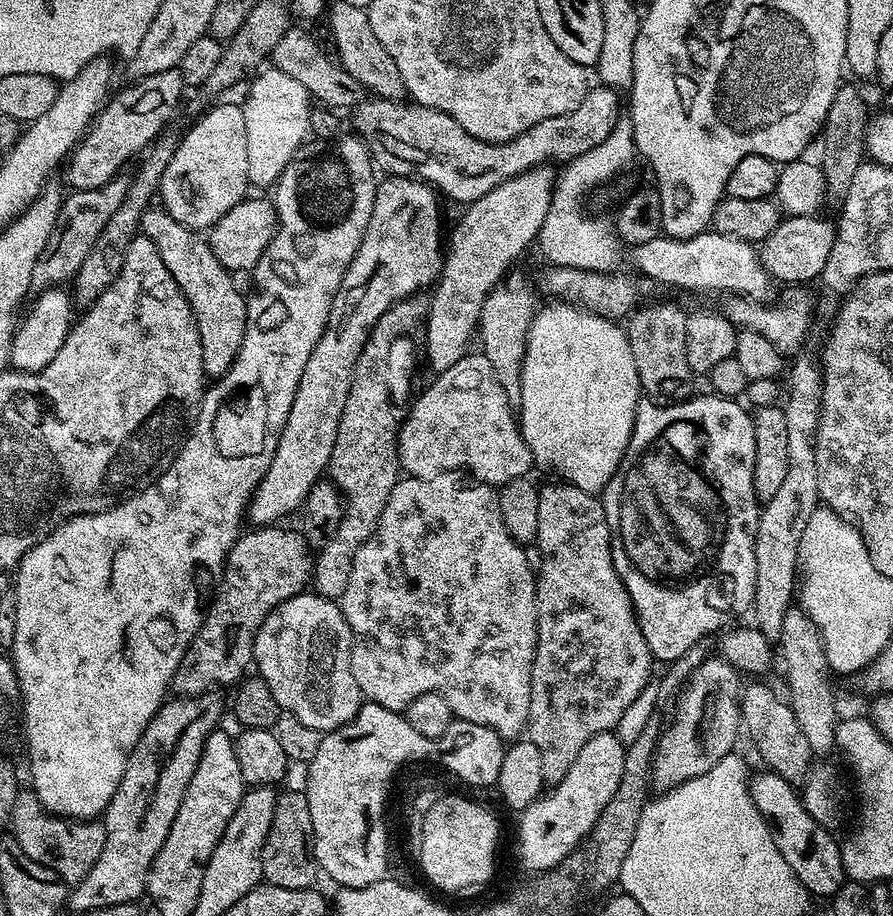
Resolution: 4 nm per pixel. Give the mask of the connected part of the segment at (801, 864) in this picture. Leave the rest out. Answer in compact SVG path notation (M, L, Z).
M763 771L751 777L748 793L752 795L754 806L758 806L758 814L762 814L774 838L774 846L778 846L778 854L786 858L786 866L794 870L794 874L809 894L816 898L832 897L844 885L846 879L840 853L841 841L837 838L835 840L825 825L810 818L801 793L793 785L787 784L774 771Z

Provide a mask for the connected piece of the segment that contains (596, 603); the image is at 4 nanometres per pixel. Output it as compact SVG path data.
M567 482L543 485L538 494L538 534L535 545L541 552L536 576L536 653L530 670L530 710L526 738L538 746L545 785L555 786L566 778L582 746L599 732L617 727L630 704L653 679L652 652L642 638L640 623L630 594L614 566L609 513L599 495L578 490Z

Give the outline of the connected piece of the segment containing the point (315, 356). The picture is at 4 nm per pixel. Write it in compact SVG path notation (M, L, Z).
M388 176L377 183L376 193L374 194L374 210L370 210L370 222L366 222L366 234L362 234L362 242L358 246L358 254L354 254L354 258L350 262L350 266L346 270L338 290L334 294L334 302L330 306L330 318L326 318L326 330L322 330L322 338L318 338L318 346L314 346L314 350L310 350L310 359L306 361L306 370L302 370L302 382L298 382L298 394L294 394L294 406L290 406L290 414L286 418L286 426L278 438L278 450L274 450L274 458L270 462L262 482L254 490L252 501L248 503L246 516L249 521L253 520L251 522L253 525L276 526L283 521L280 520L283 516L288 516L291 512L292 515L299 513L301 506L304 504L306 494L310 494L310 486L314 486L317 480L325 475L328 459L334 450L334 438L338 434L338 422L342 418L342 410L346 406L346 394L350 394L350 382L352 381L354 362L358 362L358 354L362 354L362 346L366 346L366 338L370 334L374 322L378 322L378 318L382 318L382 314L386 314L386 310L390 310L390 306L394 306L399 300L405 300L407 296L423 293L425 290L431 289L436 281L439 280L440 272L444 269L442 242L440 246L440 203L442 203L441 197L432 185L425 184L424 181L417 180L411 176Z

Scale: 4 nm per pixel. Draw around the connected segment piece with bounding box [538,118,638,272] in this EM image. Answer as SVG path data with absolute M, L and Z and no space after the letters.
M622 118L614 126L614 130L610 130L610 134L606 138L602 138L602 142L598 142L598 146L594 146L594 150L586 150L586 154L567 161L563 167L565 168L564 172L562 170L559 173L556 188L552 192L550 210L546 214L546 222L542 222L538 237L538 249L540 248L541 254L548 259L549 265L558 268L570 266L574 270L590 270L591 272L614 272L621 267L620 251L622 251L622 245L620 237L616 234L613 221L609 217L607 220L604 216L595 216L594 213L587 212L584 209L584 199L595 188L602 187L607 180L614 179L632 159L635 161L637 156L636 143L632 137L632 121L628 118Z

